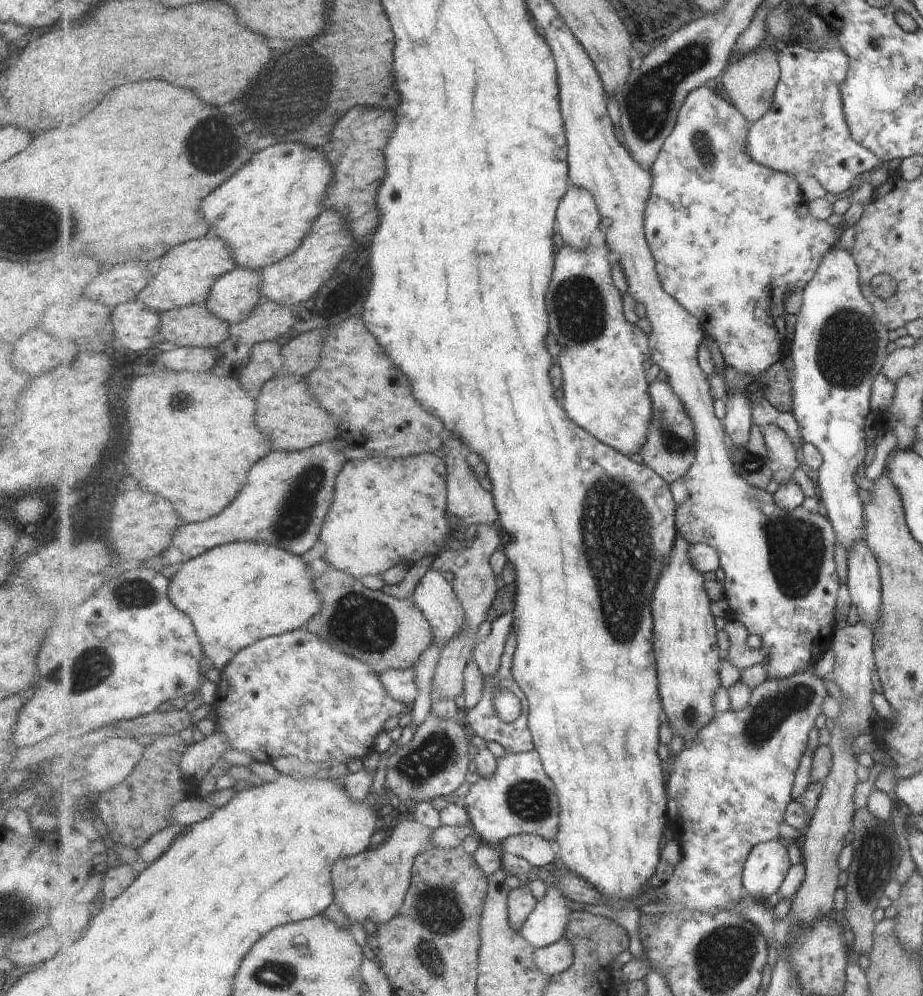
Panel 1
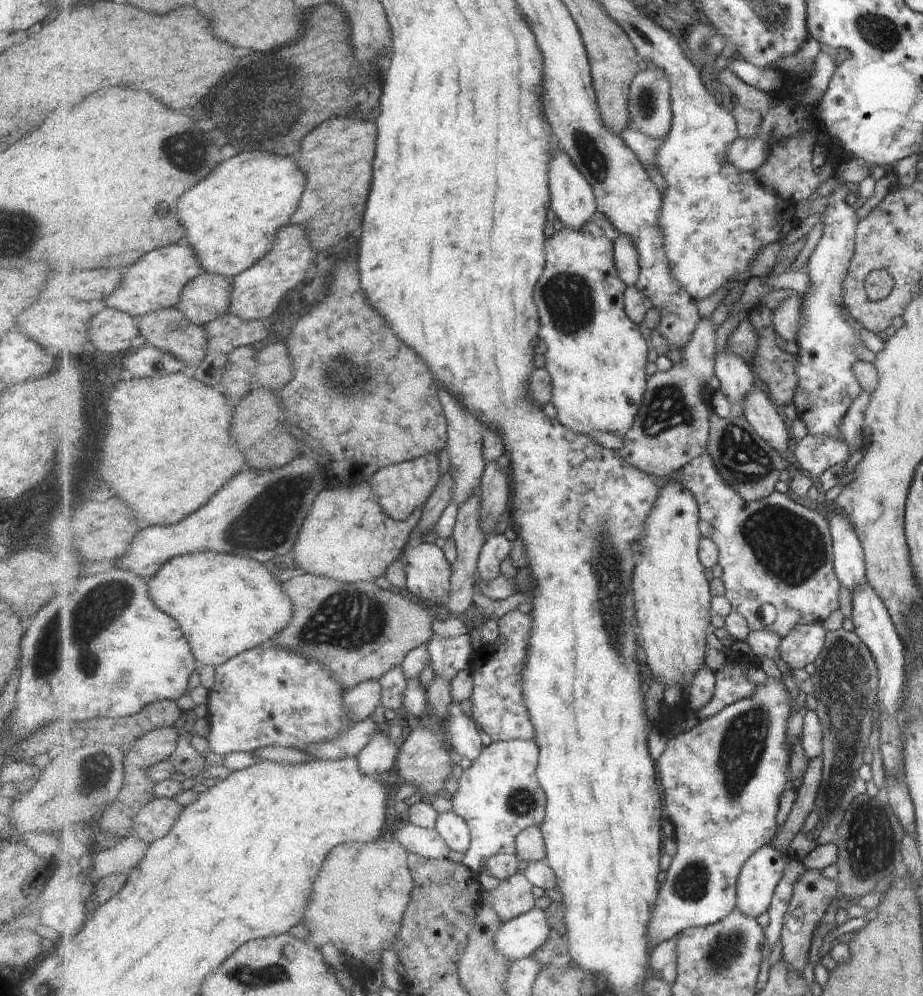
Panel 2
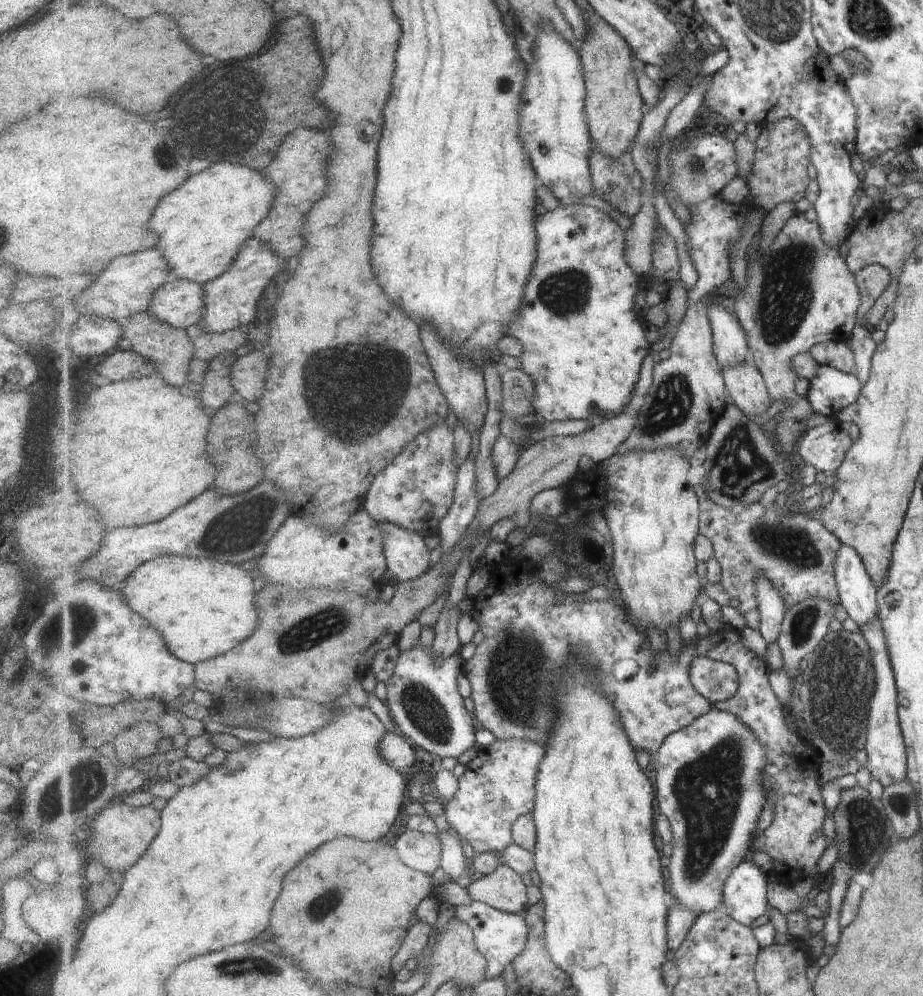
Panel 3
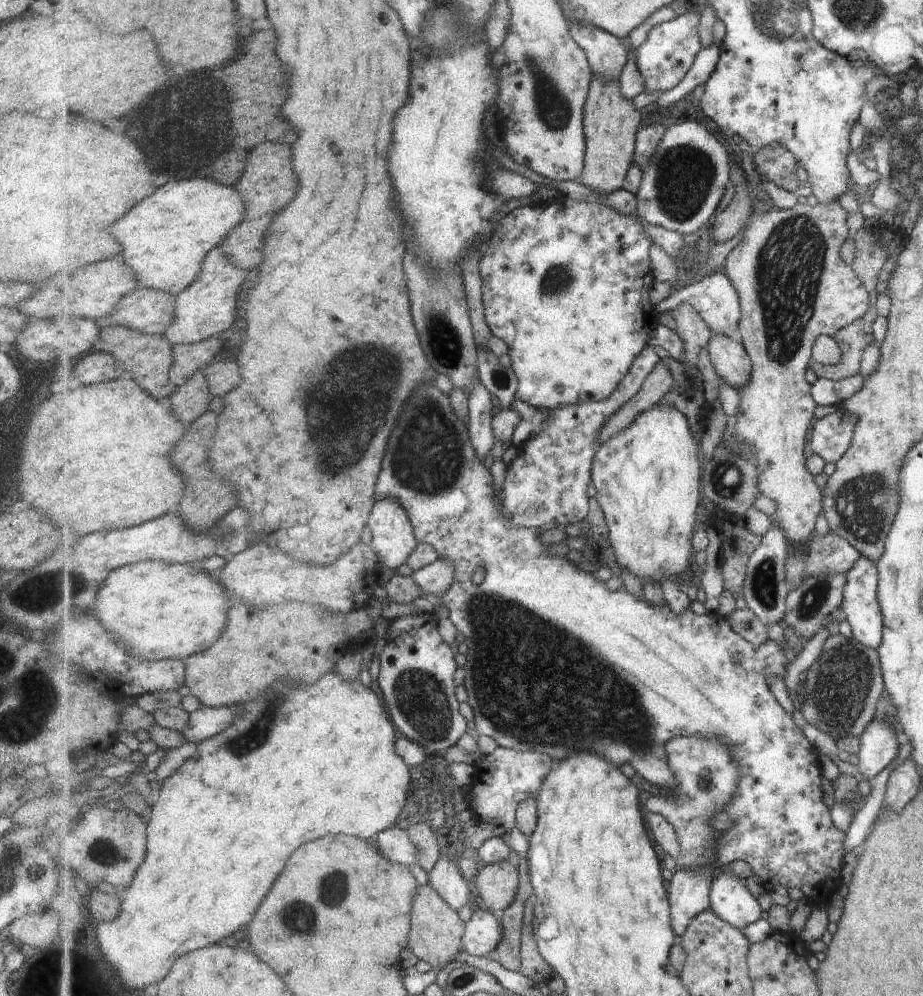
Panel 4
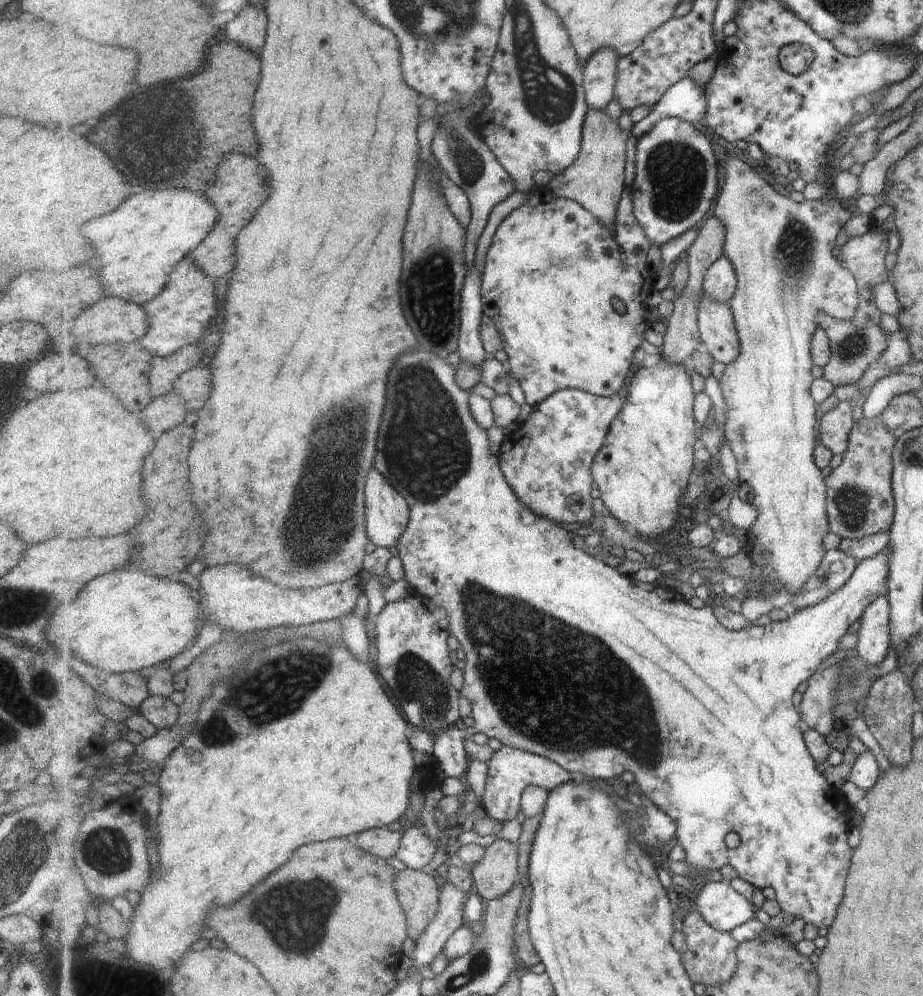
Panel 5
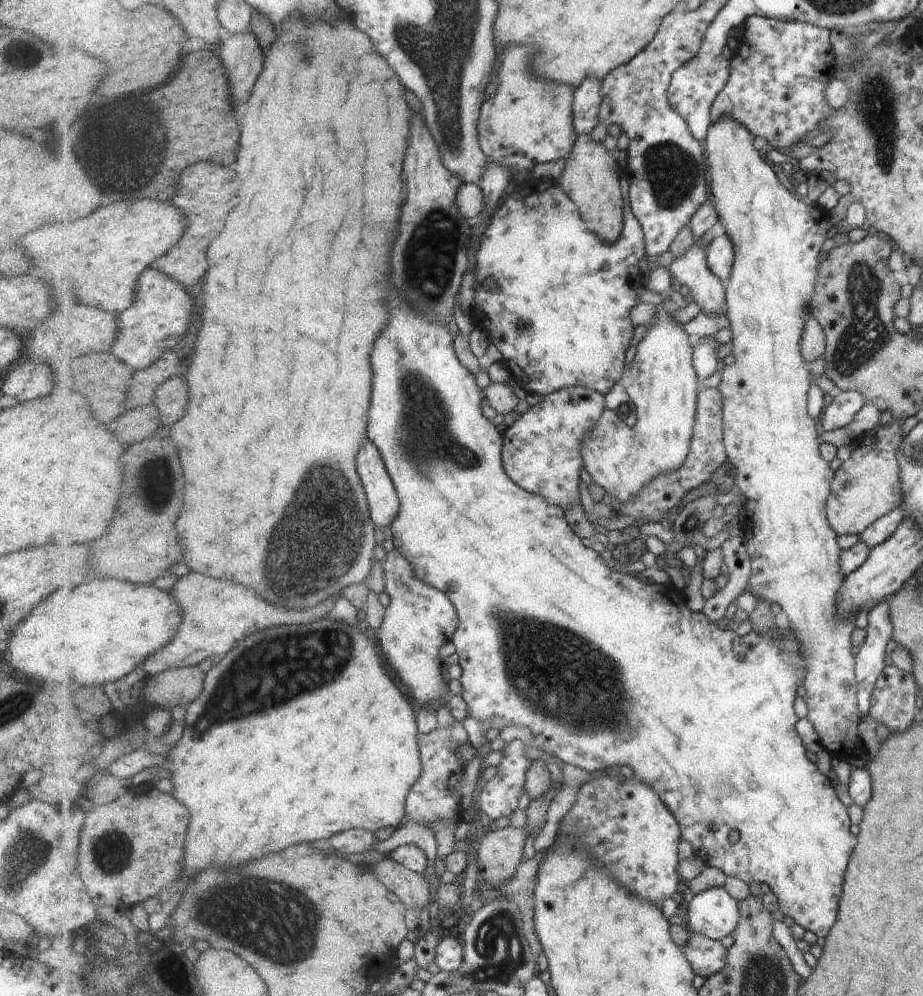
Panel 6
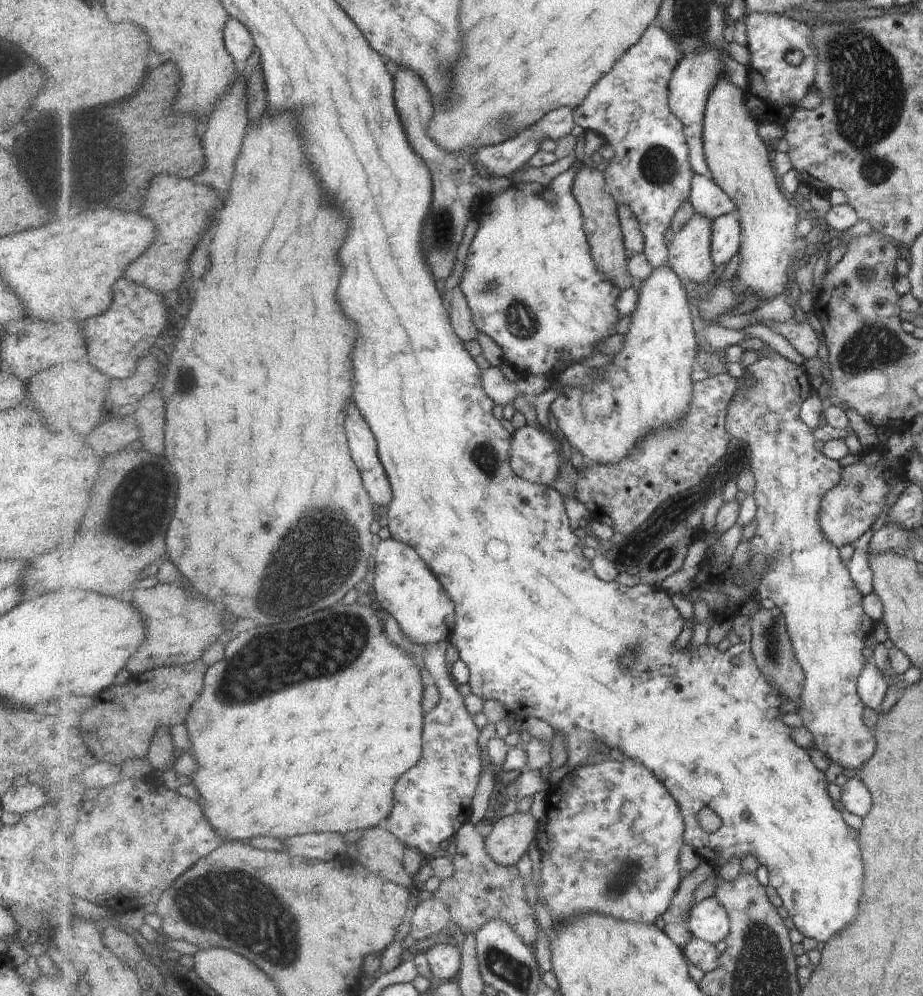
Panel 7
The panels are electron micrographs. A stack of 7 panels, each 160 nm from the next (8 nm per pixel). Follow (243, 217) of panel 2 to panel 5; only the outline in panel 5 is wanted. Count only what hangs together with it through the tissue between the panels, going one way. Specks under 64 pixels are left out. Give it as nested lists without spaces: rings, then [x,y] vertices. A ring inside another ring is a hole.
[[[149,189],[113,214],[91,220],[83,236],[99,248],[107,294],[145,305],[164,291],[175,267],[199,248],[219,219],[218,208],[200,190]]]

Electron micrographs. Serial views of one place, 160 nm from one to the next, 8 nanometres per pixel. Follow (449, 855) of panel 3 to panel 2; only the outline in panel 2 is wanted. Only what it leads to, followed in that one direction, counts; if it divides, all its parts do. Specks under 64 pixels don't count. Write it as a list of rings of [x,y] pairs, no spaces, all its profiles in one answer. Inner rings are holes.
[[[456,812],[439,813],[436,829],[451,850],[467,853],[470,849],[472,834],[469,825]]]

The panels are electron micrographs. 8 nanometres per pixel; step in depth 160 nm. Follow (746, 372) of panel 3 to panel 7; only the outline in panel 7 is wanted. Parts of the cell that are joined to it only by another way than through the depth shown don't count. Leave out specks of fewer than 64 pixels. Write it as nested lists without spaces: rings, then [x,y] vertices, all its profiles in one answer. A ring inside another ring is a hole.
[[[695,215],[689,224],[675,234],[669,253],[668,266],[683,280],[693,280],[707,289],[718,274],[712,261],[711,221]]]

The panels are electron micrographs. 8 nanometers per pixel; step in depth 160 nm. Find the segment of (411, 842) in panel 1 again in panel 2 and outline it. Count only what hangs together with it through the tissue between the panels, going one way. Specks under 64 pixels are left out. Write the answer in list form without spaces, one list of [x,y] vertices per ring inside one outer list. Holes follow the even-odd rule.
[[[384,836],[377,839],[375,844],[343,844],[339,848],[335,848],[335,852],[331,852],[331,856],[327,858],[327,864],[323,864],[323,876],[319,876],[319,884],[315,884],[315,900],[311,900],[311,912],[307,912],[307,924],[313,930],[323,930],[325,934],[329,934],[329,938],[335,942],[335,946],[347,956],[353,958],[355,964],[359,964],[359,960],[374,969],[373,963],[381,958],[381,952],[385,949],[391,949],[392,944],[397,940],[399,931],[403,928],[403,916],[410,906],[411,893],[414,891],[414,873],[410,869],[409,858],[410,850],[394,838]]]

